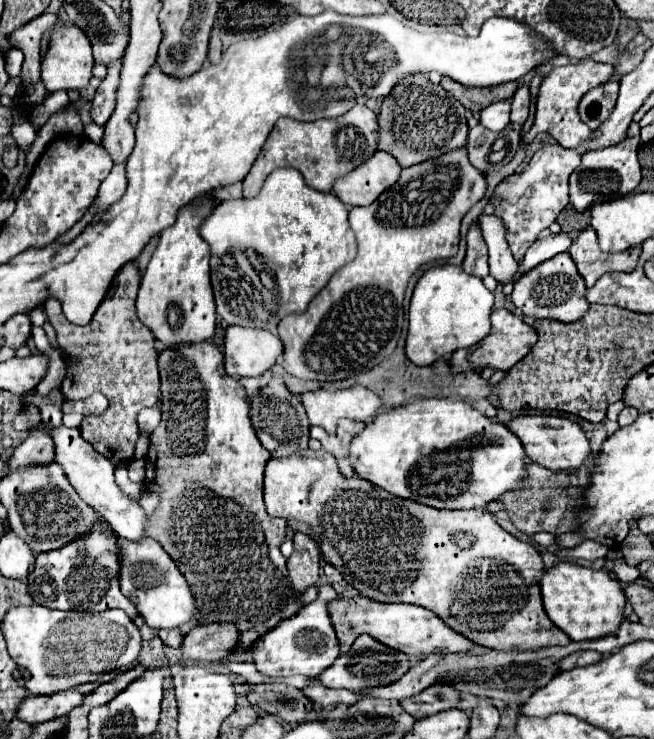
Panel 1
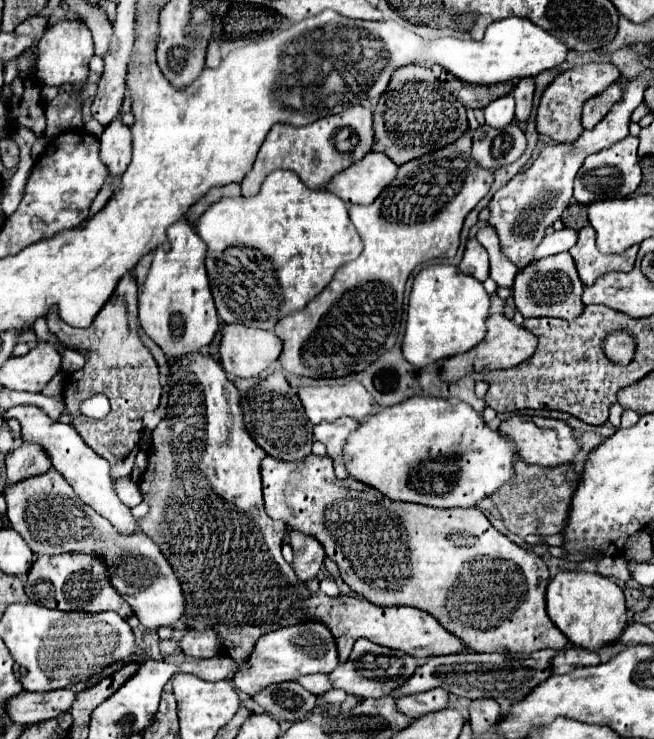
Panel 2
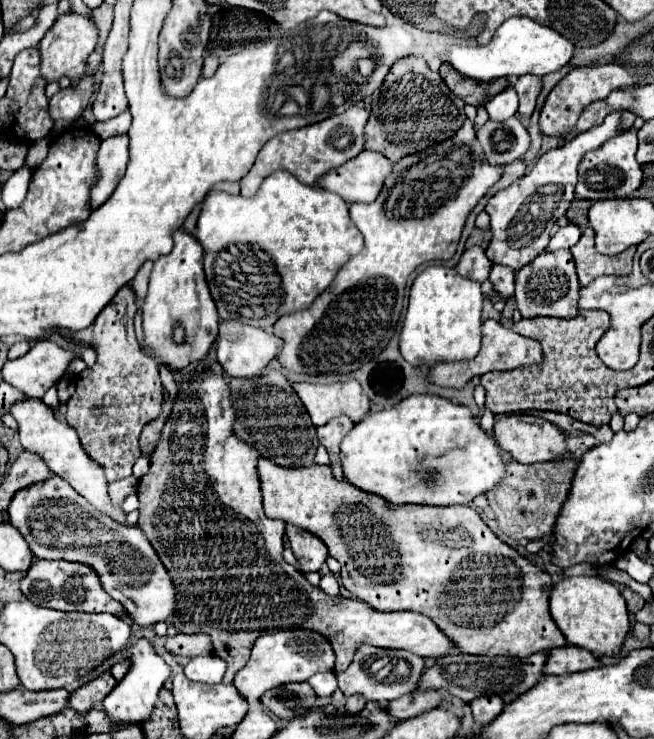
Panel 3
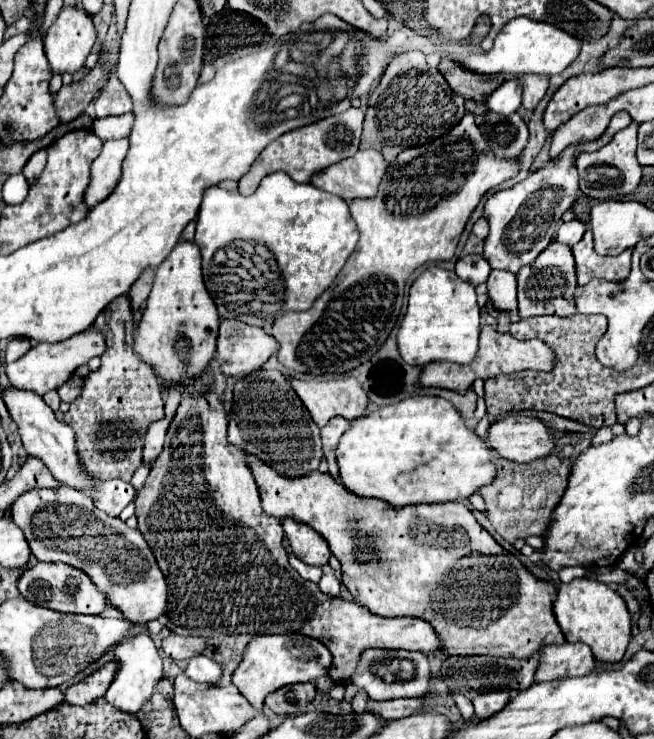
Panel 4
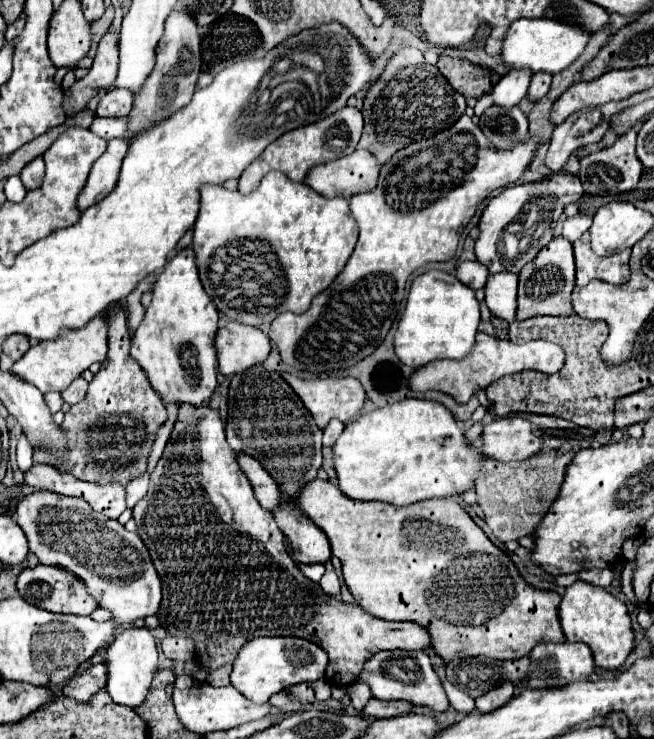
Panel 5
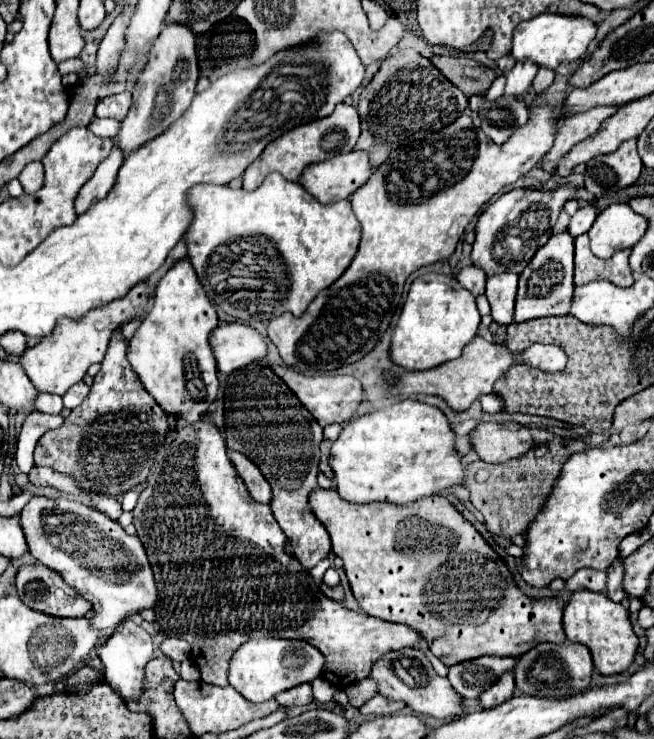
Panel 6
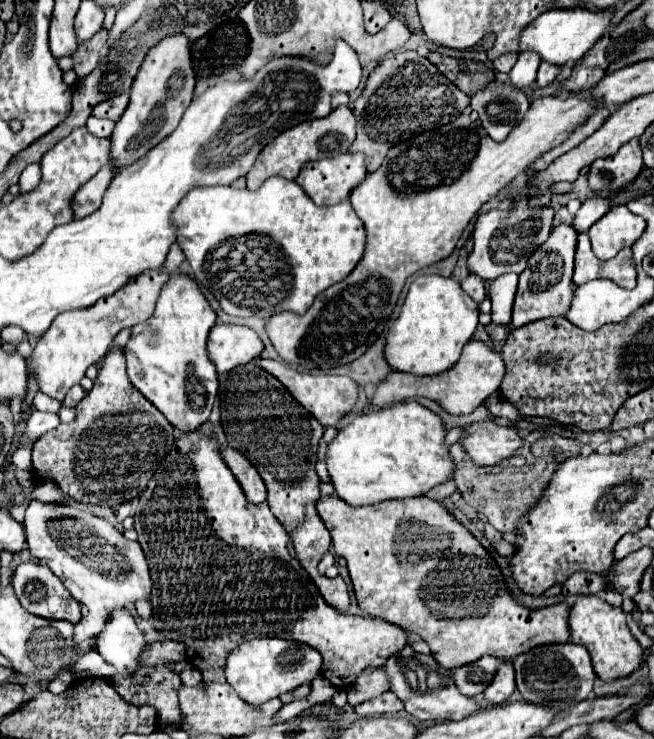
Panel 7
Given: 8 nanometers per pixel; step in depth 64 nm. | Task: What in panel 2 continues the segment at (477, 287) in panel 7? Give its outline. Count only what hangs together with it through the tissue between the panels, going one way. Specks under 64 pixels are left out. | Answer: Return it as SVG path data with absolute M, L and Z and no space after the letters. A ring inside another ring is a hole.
M476 238L468 242L468 246L464 250L464 258L458 268L460 268L460 272L474 276L480 282L484 282L488 278L488 252L484 252L484 246Z

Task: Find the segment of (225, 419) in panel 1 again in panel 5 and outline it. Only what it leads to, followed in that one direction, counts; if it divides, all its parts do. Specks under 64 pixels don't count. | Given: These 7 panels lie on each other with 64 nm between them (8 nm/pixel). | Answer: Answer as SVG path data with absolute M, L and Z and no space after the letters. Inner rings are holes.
M184 404L180 410L178 410L178 420L176 420L176 426L172 430L172 436L170 436L170 442L166 444L166 450L158 462L158 466L154 468L154 472L150 474L150 488L148 488L148 494L134 506L134 520L136 520L136 526L138 526L138 536L142 538L142 542L146 544L148 552L150 552L150 558L154 562L154 568L162 580L162 604L160 604L160 610L158 610L158 620L160 620L160 626L172 634L172 636L186 636L186 638L192 638L194 644L200 646L200 650L206 652L206 656L210 660L206 660L206 670L208 670L208 678L206 682L210 686L228 686L230 684L230 672L232 672L232 664L234 664L234 658L240 650L240 646L244 646L248 640L252 638L258 638L258 636L298 636L298 638L306 638L314 644L318 644L320 648L324 648L324 652L328 654L328 666L326 666L326 680L330 686L338 686L338 688L346 688L350 686L352 682L356 682L356 678L362 674L364 670L364 662L370 660L372 654L376 652L382 652L382 650L424 650L430 646L430 636L424 632L424 628L420 628L418 624L412 624L412 622L388 622L388 620L380 620L380 618L374 618L372 614L364 612L358 604L344 604L344 602L338 602L334 596L328 596L322 592L320 584L308 580L300 568L296 566L296 562L292 560L292 556L286 552L286 546L284 546L284 534L280 532L280 528L276 526L276 520L272 516L272 512L268 510L262 510L262 506L254 500L254 492L252 492L252 486L248 486L248 478L244 476L244 472L240 472L240 466L238 466L238 460L236 460L236 452L228 446L226 442L226 436L224 436L224 422L220 420L220 414L218 410L212 410L208 406L200 406L200 408L188 408L188 404Z

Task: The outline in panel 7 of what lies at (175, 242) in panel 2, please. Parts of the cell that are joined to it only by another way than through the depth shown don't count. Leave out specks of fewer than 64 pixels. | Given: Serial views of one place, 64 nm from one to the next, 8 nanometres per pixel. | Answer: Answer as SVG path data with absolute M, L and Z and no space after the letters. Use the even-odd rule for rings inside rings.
M174 274L162 288L154 316L134 326L124 346L132 386L182 432L194 432L208 422L218 392L216 368L206 352L206 338L214 324L216 314L198 284L186 274Z

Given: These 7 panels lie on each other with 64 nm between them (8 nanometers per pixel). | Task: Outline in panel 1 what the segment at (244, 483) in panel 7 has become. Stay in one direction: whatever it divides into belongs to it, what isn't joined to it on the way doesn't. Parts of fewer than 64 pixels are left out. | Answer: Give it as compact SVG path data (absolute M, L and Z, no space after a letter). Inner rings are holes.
M310 448L304 450L304 452L292 454L288 458L270 458L266 462L266 468L264 468L264 502L266 502L266 512L270 516L284 518L292 530L308 534L320 546L322 558L328 564L336 566L342 574L342 578L366 598L372 598L376 602L408 602L408 604L428 608L436 616L440 616L440 620L444 620L444 624L448 624L458 634L466 636L468 640L472 640L478 646L492 648L492 650L506 650L506 652L508 650L518 650L518 652L524 652L524 650L536 650L536 648L546 648L546 646L566 646L566 644L570 644L570 638L560 628L556 628L544 612L542 598L540 598L540 580L542 580L542 574L544 574L544 562L542 562L540 554L536 552L536 548L530 542L522 542L522 540L514 538L512 534L508 534L506 530L502 530L496 524L494 516L486 508L482 508L482 510L480 508L476 508L476 510L438 510L438 508L418 504L418 502L392 498L388 492L378 490L368 480L344 478L338 472L336 458L332 454L328 454L326 450L316 452L316 450L310 450Z

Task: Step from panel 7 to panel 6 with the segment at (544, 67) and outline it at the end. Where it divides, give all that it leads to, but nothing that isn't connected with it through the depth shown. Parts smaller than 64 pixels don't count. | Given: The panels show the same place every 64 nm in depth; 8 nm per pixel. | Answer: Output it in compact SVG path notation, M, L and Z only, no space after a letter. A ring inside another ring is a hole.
M540 68L538 74L536 74L536 78L534 78L534 82L532 82L534 92L536 92L536 94L544 92L544 90L554 82L554 76L556 76L554 70L550 70L550 68Z

